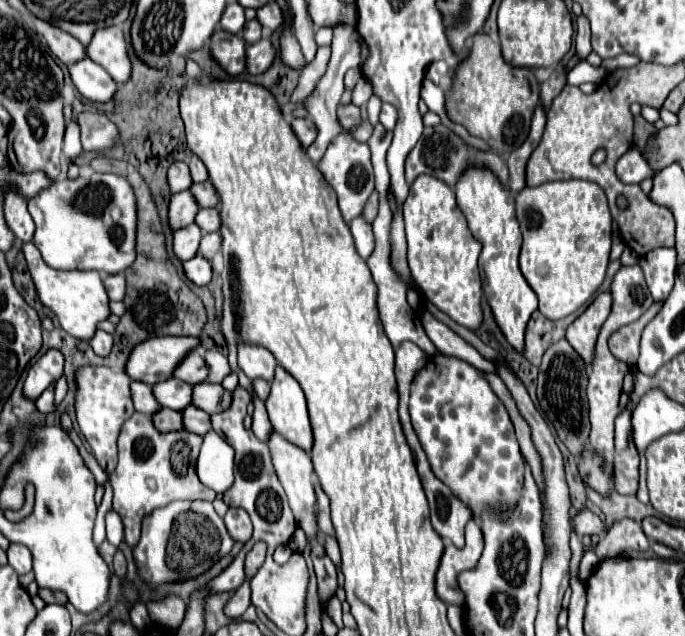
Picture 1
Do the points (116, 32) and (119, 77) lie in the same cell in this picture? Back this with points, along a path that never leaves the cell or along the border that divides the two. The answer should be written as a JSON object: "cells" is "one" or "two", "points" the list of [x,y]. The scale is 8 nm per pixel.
{"cells":"one","points":[[118,55]]}

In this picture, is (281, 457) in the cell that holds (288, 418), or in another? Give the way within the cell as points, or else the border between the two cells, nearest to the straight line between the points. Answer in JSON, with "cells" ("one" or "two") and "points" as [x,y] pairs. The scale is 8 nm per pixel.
{"cells":"two","points":[[274,430],[276,430],[282,437],[284,437],[284,439],[290,441],[291,444],[297,445],[298,447],[304,449],[304,451],[309,452]]}

